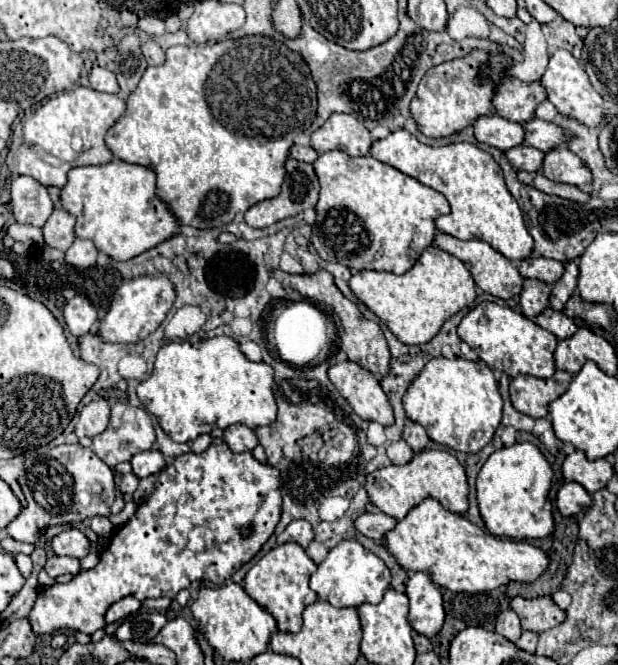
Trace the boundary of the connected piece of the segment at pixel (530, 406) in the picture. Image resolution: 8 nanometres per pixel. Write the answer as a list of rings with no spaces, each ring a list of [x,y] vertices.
[[[556,370],[552,378],[516,376],[510,380],[512,406],[532,418],[548,416],[548,404],[562,396],[570,386],[572,374]]]

